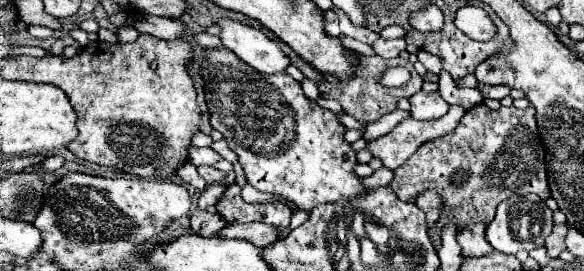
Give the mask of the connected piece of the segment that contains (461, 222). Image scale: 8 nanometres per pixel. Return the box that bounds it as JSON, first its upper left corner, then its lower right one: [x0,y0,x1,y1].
[391,105,549,235]

